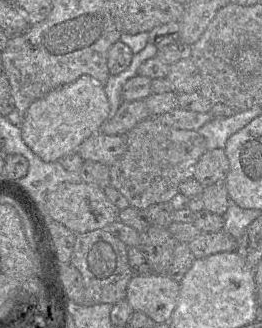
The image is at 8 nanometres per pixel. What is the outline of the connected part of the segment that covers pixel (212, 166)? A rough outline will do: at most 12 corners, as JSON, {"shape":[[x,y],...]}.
{"shape":[[224,149],[206,150],[193,178],[203,187],[224,183],[229,159]]}

